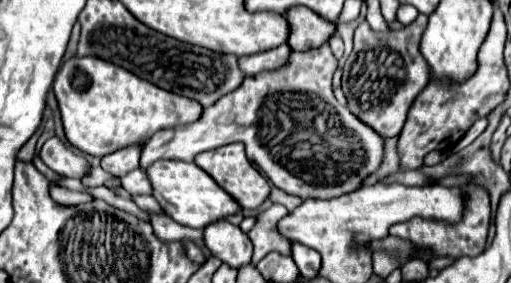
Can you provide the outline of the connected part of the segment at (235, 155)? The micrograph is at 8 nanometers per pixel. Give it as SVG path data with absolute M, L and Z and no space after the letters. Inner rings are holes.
M235 142L235 144L227 144L227 146L221 146L221 148L215 148L215 150L207 150L207 152L201 152L197 158L195 158L195 164L199 164L207 174L211 174L215 178L215 182L231 192L231 196L241 204L241 208L249 208L249 210L255 210L259 208L271 194L271 184L269 180L247 160L245 156L245 148L243 144Z

